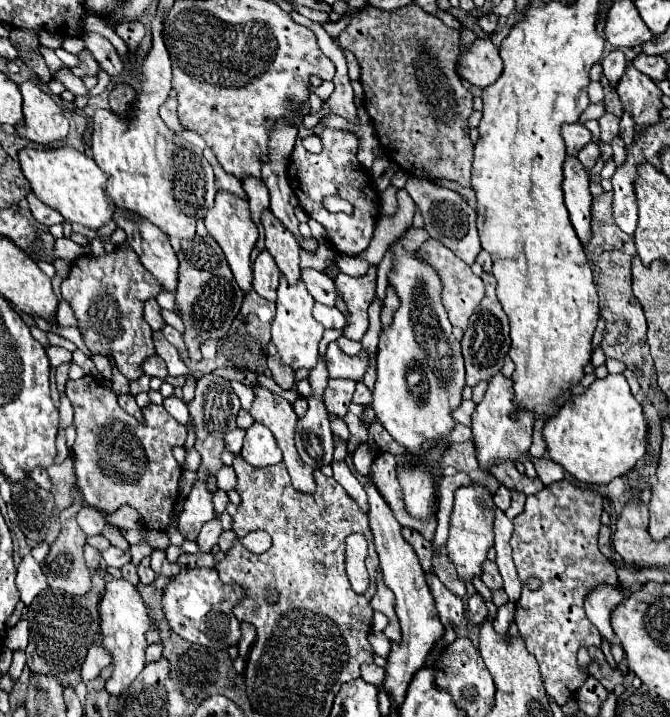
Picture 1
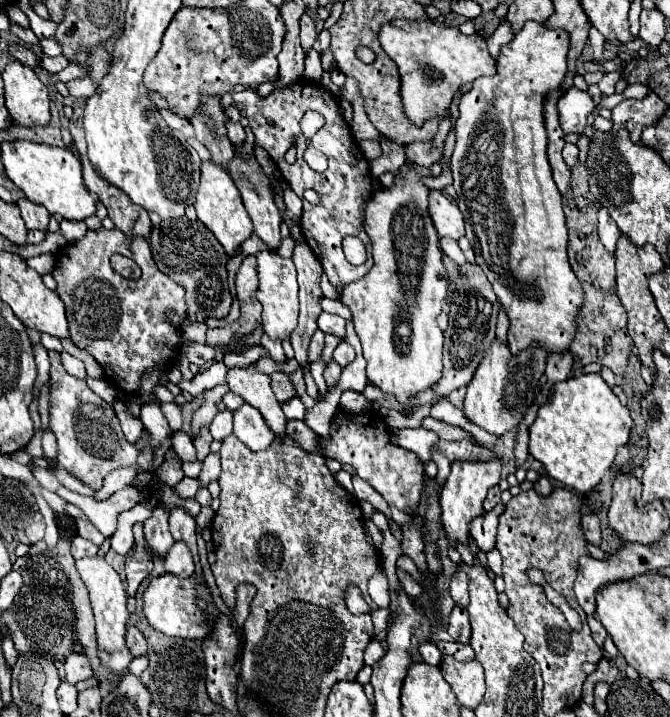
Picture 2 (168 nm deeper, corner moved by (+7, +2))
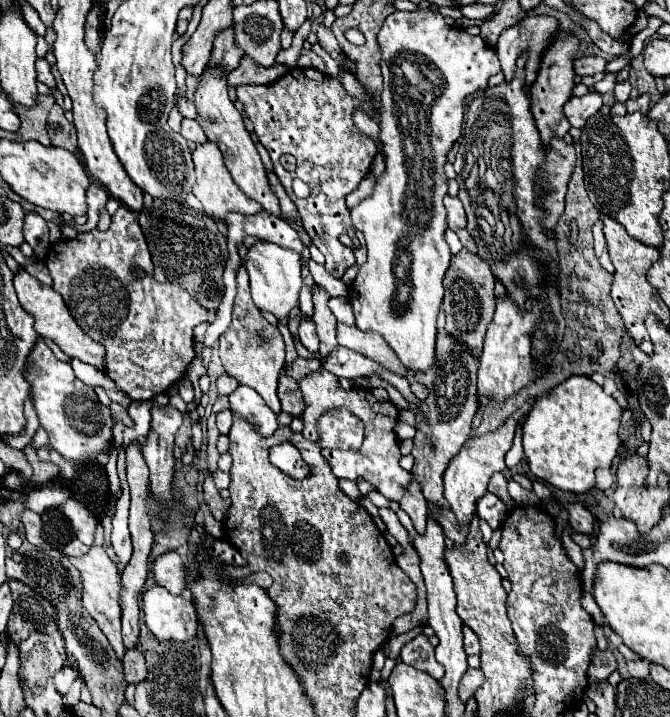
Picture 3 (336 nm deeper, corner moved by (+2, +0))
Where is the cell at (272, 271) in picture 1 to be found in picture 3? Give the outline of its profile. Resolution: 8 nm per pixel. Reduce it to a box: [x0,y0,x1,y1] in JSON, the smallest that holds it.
[218,265,285,413]

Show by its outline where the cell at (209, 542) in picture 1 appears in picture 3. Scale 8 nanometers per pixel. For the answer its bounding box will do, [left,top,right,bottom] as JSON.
[151,551,187,595]

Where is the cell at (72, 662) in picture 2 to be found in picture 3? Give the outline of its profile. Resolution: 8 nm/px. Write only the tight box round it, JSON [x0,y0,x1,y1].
[55,665,81,695]

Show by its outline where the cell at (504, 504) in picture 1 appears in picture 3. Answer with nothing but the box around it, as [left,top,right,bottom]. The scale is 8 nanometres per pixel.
[477,493,507,529]

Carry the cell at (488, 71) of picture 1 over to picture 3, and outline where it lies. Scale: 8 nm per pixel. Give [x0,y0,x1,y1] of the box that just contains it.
[349,9,499,371]

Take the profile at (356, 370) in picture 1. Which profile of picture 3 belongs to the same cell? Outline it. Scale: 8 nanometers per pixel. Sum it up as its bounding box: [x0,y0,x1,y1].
[299,321,319,353]

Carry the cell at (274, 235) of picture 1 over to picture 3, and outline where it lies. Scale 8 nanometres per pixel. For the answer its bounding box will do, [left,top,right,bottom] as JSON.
[195,71,281,217]

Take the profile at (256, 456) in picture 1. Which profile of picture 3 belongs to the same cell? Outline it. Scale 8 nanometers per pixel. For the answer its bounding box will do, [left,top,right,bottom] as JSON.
[229,385,279,437]

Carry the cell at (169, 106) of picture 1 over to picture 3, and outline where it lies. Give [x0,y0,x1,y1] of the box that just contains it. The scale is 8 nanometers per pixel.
[181,119,207,145]

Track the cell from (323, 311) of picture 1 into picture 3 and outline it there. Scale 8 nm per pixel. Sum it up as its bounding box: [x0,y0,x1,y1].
[337,323,407,377]

